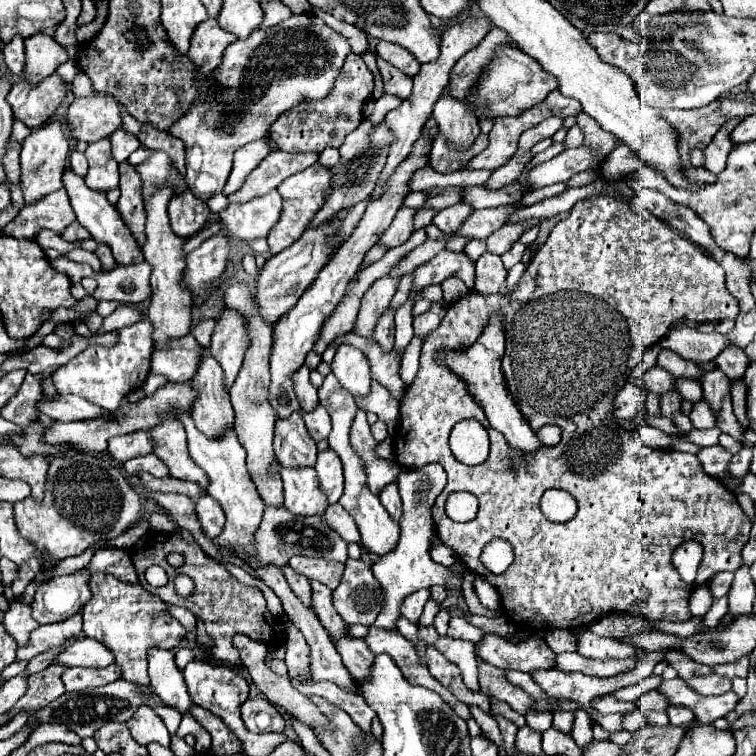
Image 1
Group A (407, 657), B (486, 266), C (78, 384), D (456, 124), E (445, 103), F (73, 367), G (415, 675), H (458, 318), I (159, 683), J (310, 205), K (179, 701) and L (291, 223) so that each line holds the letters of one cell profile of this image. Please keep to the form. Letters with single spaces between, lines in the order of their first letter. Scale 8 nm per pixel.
A G
B
C F
D E
H
I K
J L

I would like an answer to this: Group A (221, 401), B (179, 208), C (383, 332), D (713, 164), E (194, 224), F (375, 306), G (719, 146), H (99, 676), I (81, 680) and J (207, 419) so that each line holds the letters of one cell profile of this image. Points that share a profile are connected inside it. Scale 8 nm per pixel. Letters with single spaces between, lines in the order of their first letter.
A J
B E
C
D G
F
H I

